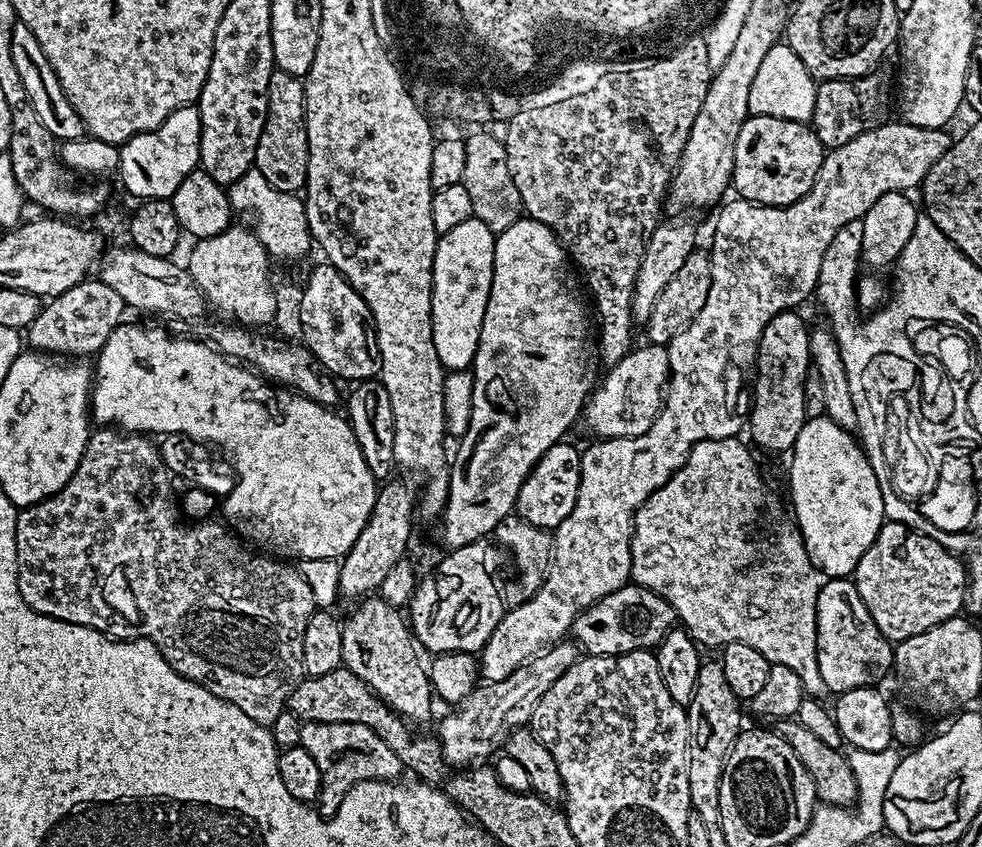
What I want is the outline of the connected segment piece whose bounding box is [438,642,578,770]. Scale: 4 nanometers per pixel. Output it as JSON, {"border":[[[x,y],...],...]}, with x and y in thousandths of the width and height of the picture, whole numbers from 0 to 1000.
{"border":[[[567,758],[543,774],[533,789],[529,789],[526,793],[519,796],[519,800],[493,805],[482,812],[481,817],[470,830],[456,838],[460,841],[454,842],[448,850],[446,872],[448,875],[448,884],[452,891],[453,903],[460,906],[461,902],[464,909],[468,909],[474,904],[484,903],[486,900],[496,898],[493,897],[496,893],[498,895],[504,894],[510,887],[517,868],[525,860],[535,858],[541,851],[542,838],[552,824],[552,819],[556,819],[556,815],[560,815],[560,810],[564,810],[564,805],[568,805],[568,800],[572,800],[575,791],[588,778],[589,765],[586,759]]]}

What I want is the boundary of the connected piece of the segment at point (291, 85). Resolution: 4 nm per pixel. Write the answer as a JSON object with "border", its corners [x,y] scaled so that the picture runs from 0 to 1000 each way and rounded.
{"border":[[[278,83],[273,103],[273,133],[267,158],[263,163],[259,197],[271,209],[279,224],[304,228],[314,216],[316,172],[310,138],[310,97],[299,87]]]}

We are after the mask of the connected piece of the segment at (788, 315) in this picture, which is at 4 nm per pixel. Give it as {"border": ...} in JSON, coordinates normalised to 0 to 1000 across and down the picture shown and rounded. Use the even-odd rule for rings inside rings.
{"border":[[[814,367],[797,368],[776,390],[774,412],[770,419],[768,462],[764,483],[765,523],[771,530],[801,535],[809,527],[821,495],[819,488],[819,447],[825,444],[823,418],[824,384],[819,384]]]}

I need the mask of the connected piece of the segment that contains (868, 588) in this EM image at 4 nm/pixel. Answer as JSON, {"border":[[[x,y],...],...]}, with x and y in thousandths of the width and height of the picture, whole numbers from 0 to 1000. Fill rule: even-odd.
{"border":[[[900,617],[882,654],[878,654],[870,677],[872,695],[878,711],[882,711],[882,720],[886,720],[886,730],[890,730],[896,747],[906,758],[939,749],[955,739],[960,732],[975,726],[984,713],[983,667],[973,655],[969,658],[957,640],[949,640],[953,642],[946,647],[941,640],[937,640],[933,647],[937,656],[946,652],[953,660],[953,666],[944,666],[941,661],[924,661],[921,658],[921,632],[926,632],[926,628],[921,619]],[[964,685],[969,691],[960,694],[957,689]]]}

